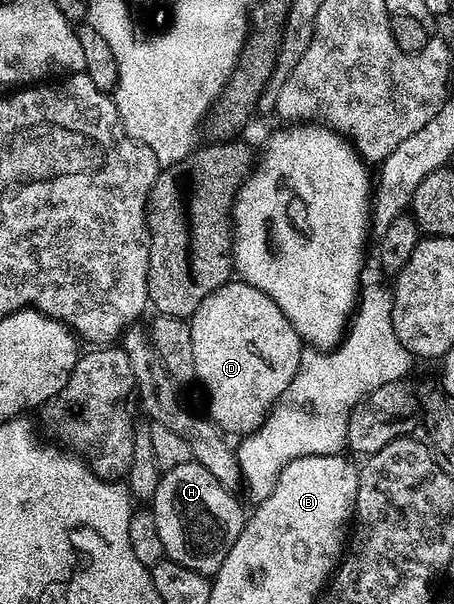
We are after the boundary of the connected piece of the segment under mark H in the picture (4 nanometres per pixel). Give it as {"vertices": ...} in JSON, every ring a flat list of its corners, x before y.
{"vertices":[[194,460,163,470,158,491,154,491,150,502,150,514,162,541,164,557,190,571,215,575,244,530,246,513,240,510,236,496,233,490,222,487,206,467]]}

